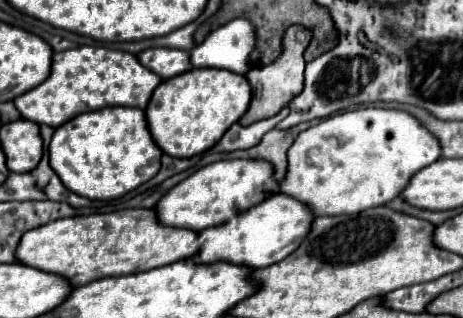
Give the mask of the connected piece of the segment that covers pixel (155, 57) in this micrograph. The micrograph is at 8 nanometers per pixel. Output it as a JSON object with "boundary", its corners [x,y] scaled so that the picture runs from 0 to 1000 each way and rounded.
{"boundary":[[[333,148],[333,154],[307,160],[298,186],[302,198],[311,198],[311,211],[320,211],[324,223],[337,223],[337,236],[346,236],[350,248],[367,248],[415,217],[410,167],[393,154]]]}

